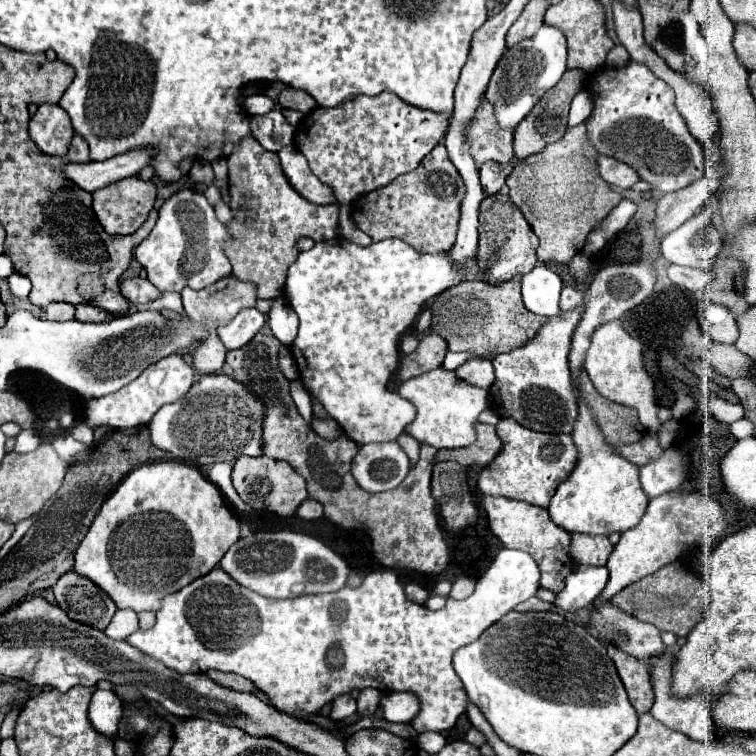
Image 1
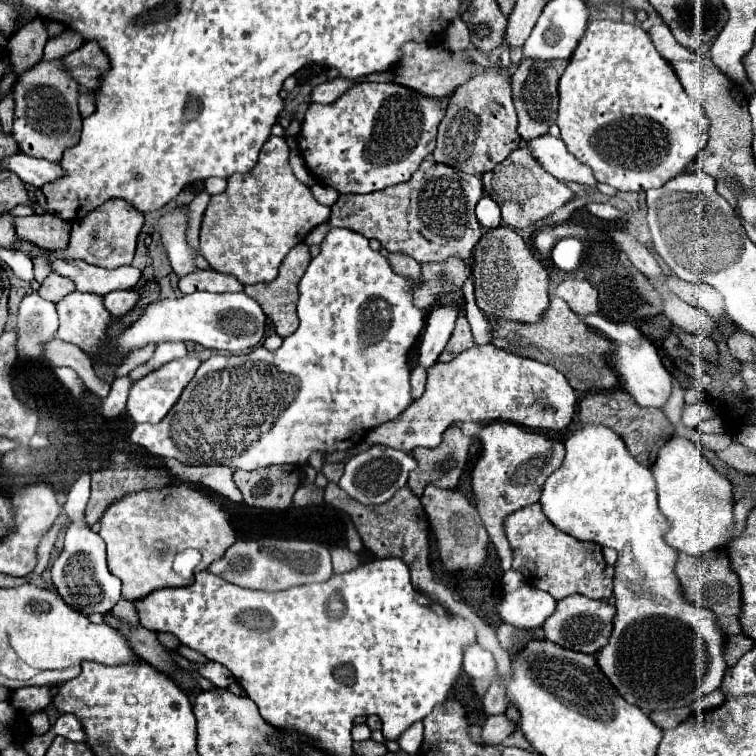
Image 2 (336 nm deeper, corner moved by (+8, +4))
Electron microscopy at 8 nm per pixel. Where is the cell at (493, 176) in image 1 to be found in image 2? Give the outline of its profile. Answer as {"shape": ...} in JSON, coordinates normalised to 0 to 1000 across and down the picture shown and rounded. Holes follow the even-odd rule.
{"shape":[[[640,257],[640,259],[635,262],[635,267],[630,270],[630,288],[632,288],[635,299],[643,302],[643,304],[656,302],[656,299],[664,296],[661,275],[659,275],[659,270],[656,270],[646,257]]]}

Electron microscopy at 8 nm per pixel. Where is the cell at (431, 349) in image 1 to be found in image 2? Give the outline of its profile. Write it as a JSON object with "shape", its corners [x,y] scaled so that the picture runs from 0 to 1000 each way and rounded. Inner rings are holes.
{"shape":[[[608,415],[606,423],[603,423],[601,439],[598,439],[587,466],[582,468],[582,479],[595,479],[601,471],[606,471],[608,466],[614,466],[614,463],[619,463],[624,458],[627,458],[627,444],[622,439],[622,429],[619,429],[616,418]]]}

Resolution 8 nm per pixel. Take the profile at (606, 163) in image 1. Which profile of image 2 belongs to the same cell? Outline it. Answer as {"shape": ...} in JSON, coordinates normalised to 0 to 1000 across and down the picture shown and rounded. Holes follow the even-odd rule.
{"shape":[[[720,177],[720,180],[698,185],[696,190],[698,190],[704,206],[714,214],[714,220],[720,225],[725,225],[733,235],[778,243],[778,246],[788,243],[788,235],[783,235],[783,225],[778,225],[778,220],[772,220],[767,212],[762,212],[751,201],[743,183]]]}

